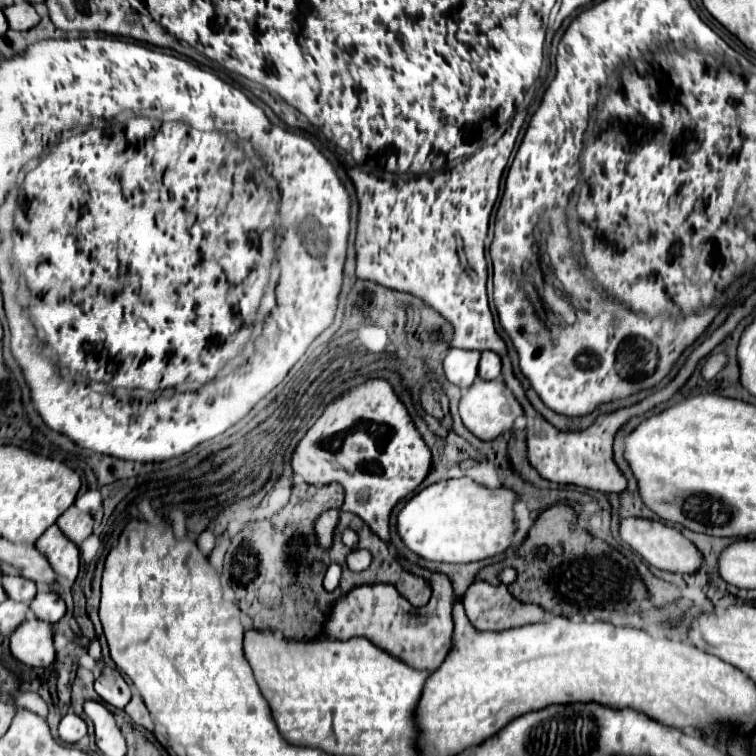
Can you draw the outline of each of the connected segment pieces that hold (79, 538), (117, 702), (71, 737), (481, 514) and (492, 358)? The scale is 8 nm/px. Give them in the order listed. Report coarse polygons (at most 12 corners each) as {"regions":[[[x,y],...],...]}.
{"regions":[[[74,505],[56,525],[80,545],[92,533],[92,517]],[[104,667],[94,689],[106,703],[124,709],[130,687],[116,669]],[[68,713],[58,725],[64,743],[78,743],[86,723]],[[470,477],[418,491],[398,513],[420,559],[472,563],[516,531],[510,489]],[[484,351],[478,365],[482,379],[500,377],[500,357]]]}

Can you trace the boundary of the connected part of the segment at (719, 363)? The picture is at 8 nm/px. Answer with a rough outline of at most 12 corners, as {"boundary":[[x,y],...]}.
{"boundary":[[712,353],[702,367],[706,381],[724,367],[726,355]]}

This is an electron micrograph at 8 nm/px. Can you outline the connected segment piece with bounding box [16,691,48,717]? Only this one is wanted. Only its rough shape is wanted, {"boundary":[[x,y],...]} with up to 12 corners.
{"boundary":[[18,693],[18,705],[46,717],[48,709],[40,695]]}

